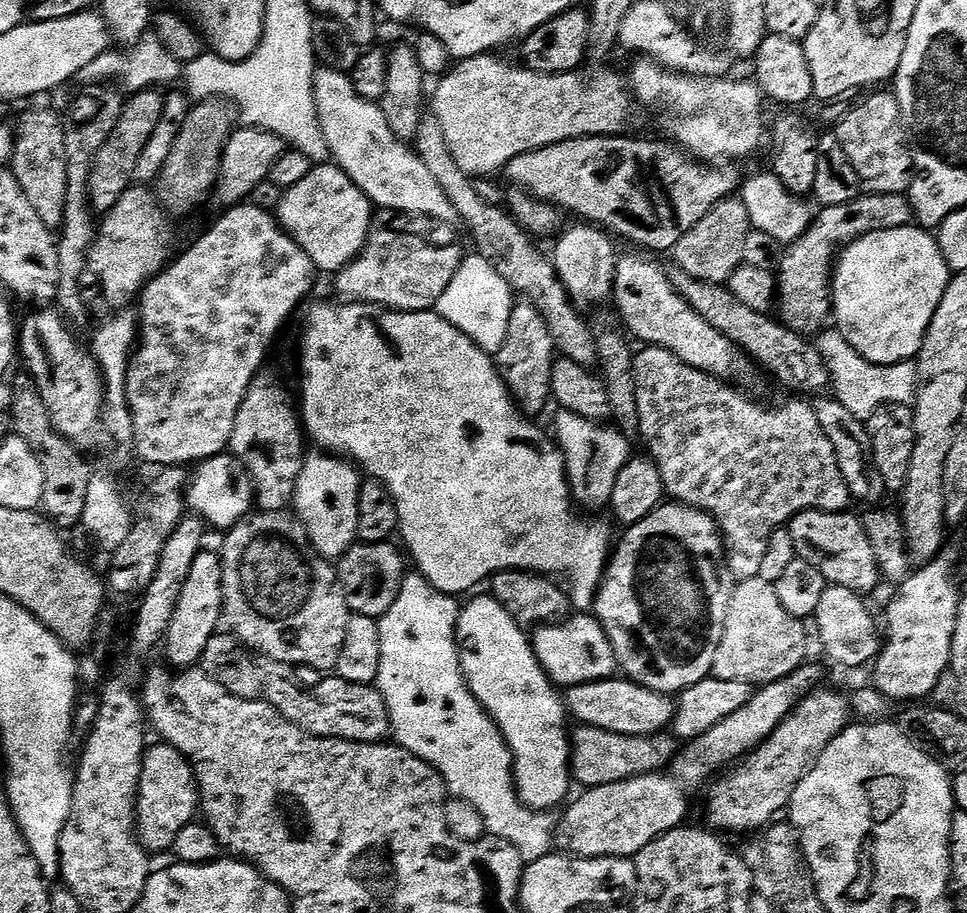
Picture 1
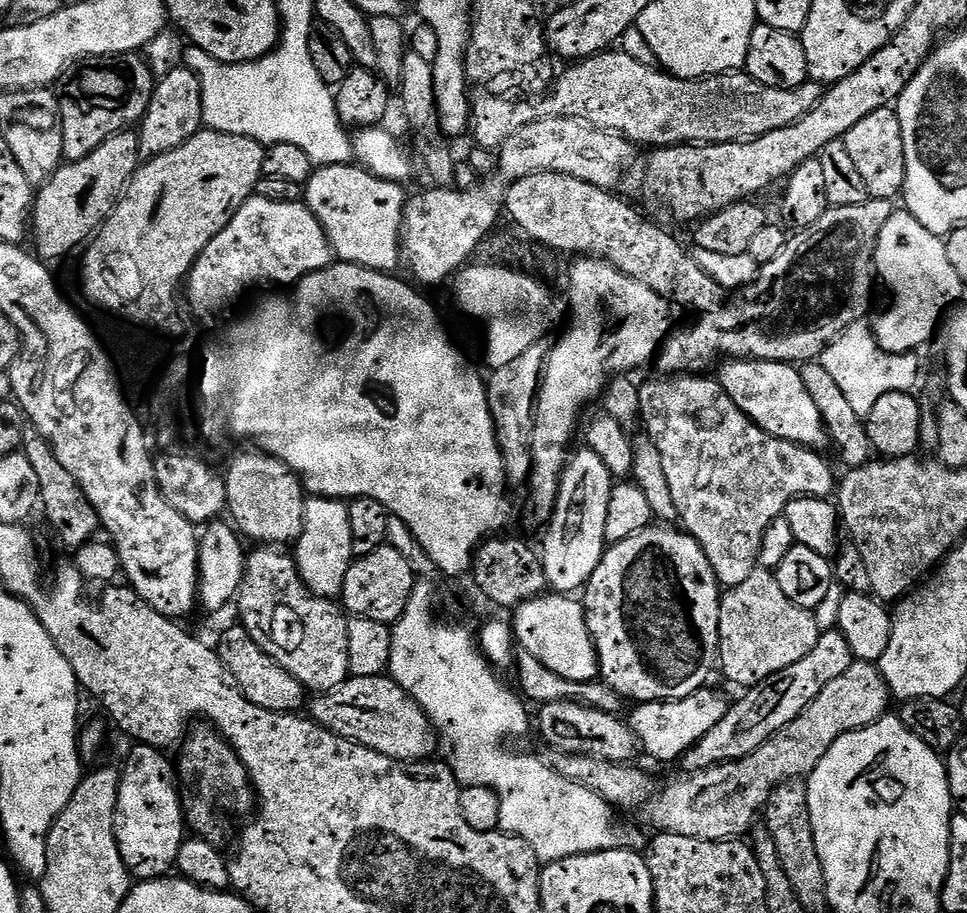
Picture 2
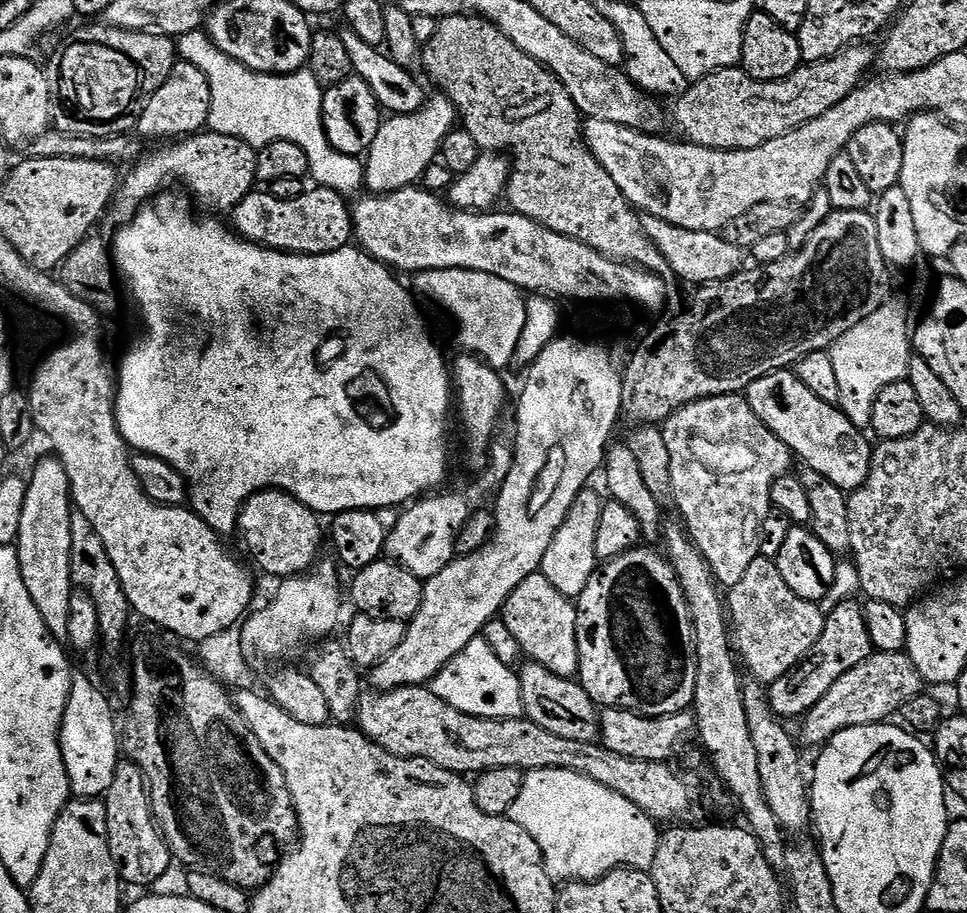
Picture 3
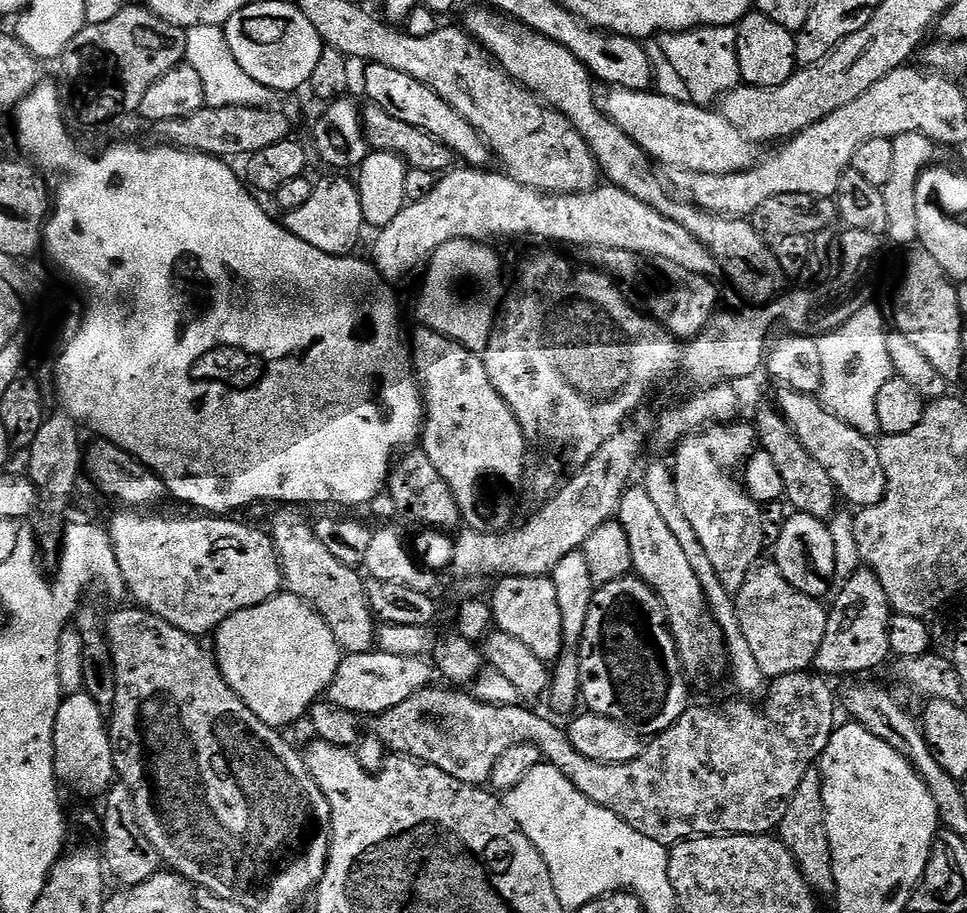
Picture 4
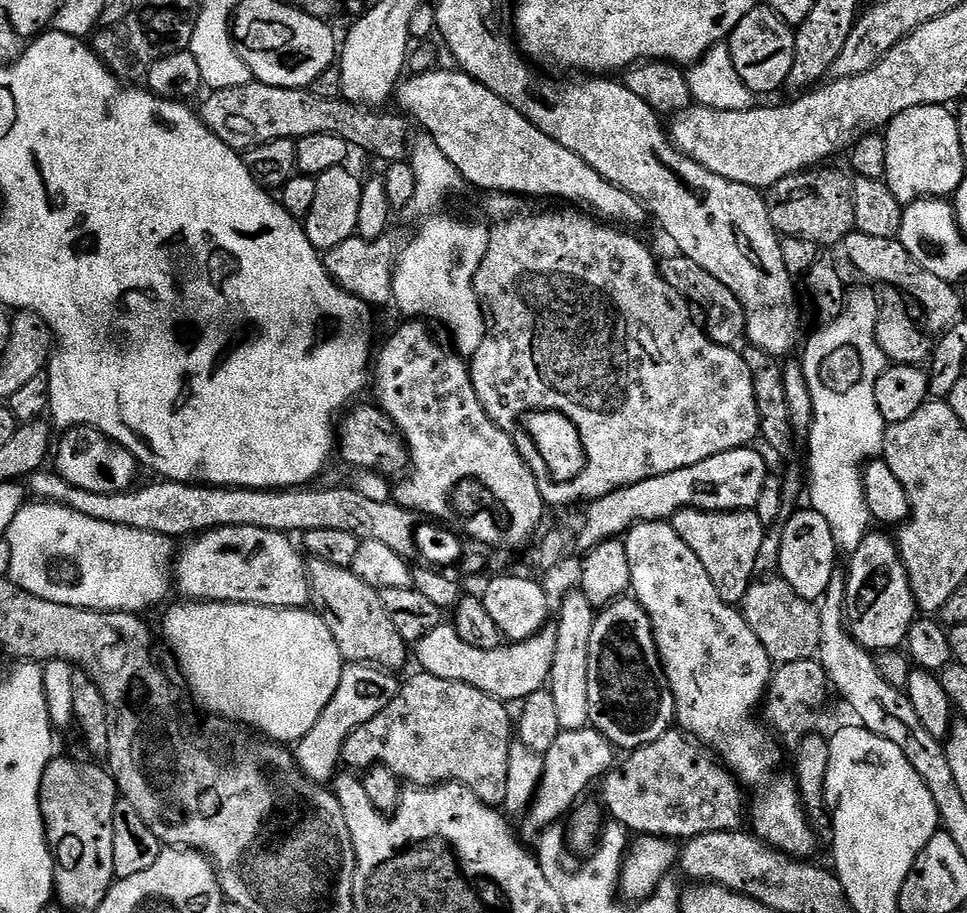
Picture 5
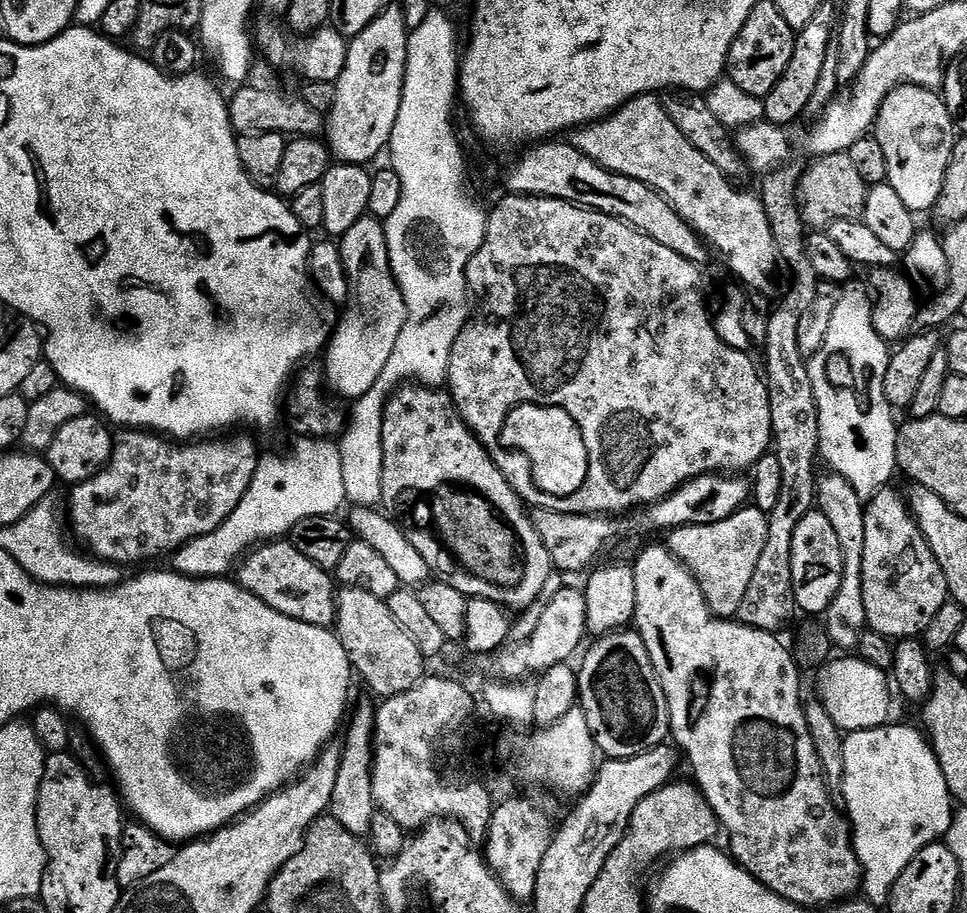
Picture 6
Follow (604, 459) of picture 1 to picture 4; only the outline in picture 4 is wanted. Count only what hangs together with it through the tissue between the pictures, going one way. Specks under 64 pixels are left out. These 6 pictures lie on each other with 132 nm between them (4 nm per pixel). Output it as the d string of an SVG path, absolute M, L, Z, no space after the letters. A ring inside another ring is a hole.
M583 551L566 554L566 558L562 558L558 566L554 566L550 579L554 582L554 591L558 594L558 610L562 610L564 646L568 649L561 652L559 660L555 661L554 671L550 676L550 697L552 696L552 704L558 711L572 714L577 711L582 697L580 695L580 658L575 651L571 652L571 648L579 649L580 639L586 630L586 614L590 614L590 602L594 591L590 578L590 566L587 565L587 558L584 557Z

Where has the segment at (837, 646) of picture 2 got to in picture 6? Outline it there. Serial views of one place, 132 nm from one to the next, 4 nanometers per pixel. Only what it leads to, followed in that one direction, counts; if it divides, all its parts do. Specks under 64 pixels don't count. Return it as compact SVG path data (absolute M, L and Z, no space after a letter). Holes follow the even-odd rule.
M889 486L880 489L875 496L867 501L864 509L864 517L866 518L866 550L862 553L862 598L866 602L866 618L868 619L868 628L871 631L887 636L889 640L895 642L897 640L907 640L916 638L923 633L924 629L930 626L930 621L934 618L934 614L938 614L938 610L942 610L942 606L949 603L948 583L946 582L946 574L938 566L938 558L934 558L934 554L930 550L930 546L926 542L926 538L922 534L922 530L916 524L916 521L908 507L908 501L903 495L900 496L895 492L895 487Z

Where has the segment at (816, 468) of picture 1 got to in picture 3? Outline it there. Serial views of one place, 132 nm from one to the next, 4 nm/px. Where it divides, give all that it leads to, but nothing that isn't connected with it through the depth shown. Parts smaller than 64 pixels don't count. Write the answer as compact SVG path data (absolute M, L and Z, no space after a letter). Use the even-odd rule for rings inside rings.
M740 394L711 396L705 400L682 406L669 420L664 421L662 431L666 438L666 450L670 450L670 482L674 482L674 508L680 511L678 513L679 519L696 544L696 549L701 552L704 561L707 562L710 570L715 574L717 585L723 586L725 589L733 588L745 576L746 569L750 567L750 562L754 562L760 555L758 550L760 527L774 507L772 503L772 484L778 482L778 478L789 475L791 468L788 467L794 463L793 454L786 446L786 442L778 439L758 418L758 414L754 414L754 410L750 410L747 399Z

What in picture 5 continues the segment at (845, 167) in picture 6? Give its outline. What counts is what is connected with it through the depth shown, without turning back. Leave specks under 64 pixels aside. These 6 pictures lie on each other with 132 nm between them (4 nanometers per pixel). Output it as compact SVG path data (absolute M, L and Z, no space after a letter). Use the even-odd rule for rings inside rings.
M828 166L797 172L767 189L768 217L781 237L797 236L818 246L839 245L854 231L853 177L847 171L835 172L832 168L824 167Z

